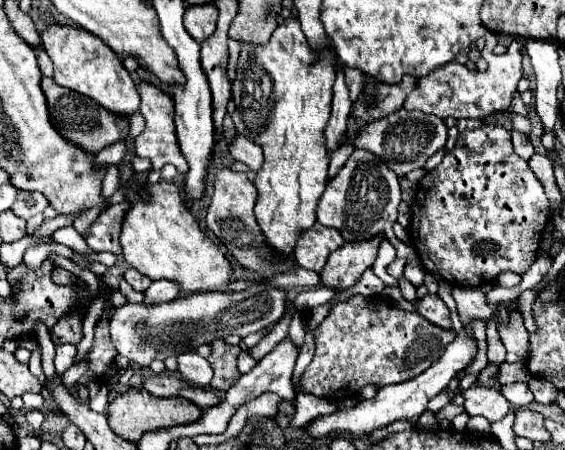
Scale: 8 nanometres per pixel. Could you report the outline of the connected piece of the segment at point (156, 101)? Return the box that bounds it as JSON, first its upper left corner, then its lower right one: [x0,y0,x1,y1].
[135,82,189,174]

